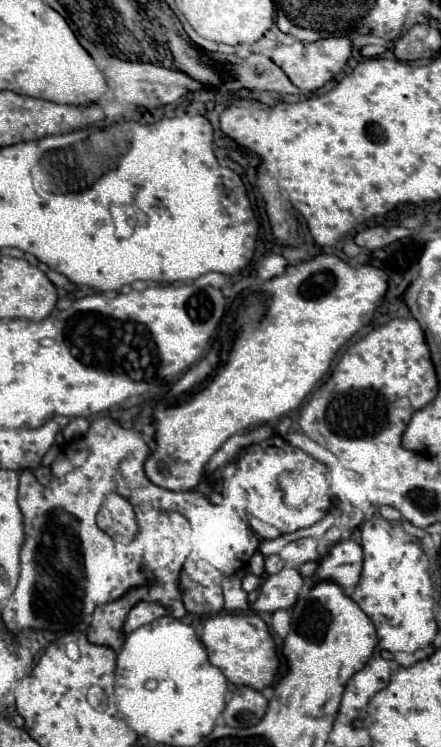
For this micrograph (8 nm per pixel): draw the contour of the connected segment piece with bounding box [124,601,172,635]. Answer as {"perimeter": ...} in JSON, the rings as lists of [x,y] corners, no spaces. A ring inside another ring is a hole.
{"perimeter":[[[138,601],[138,603],[130,609],[130,613],[128,613],[126,621],[124,621],[124,633],[128,635],[128,633],[132,633],[134,629],[142,627],[144,623],[150,623],[150,621],[162,617],[162,615],[168,615],[170,611],[172,611],[170,607],[164,607],[164,605],[160,605],[160,603]]]}

